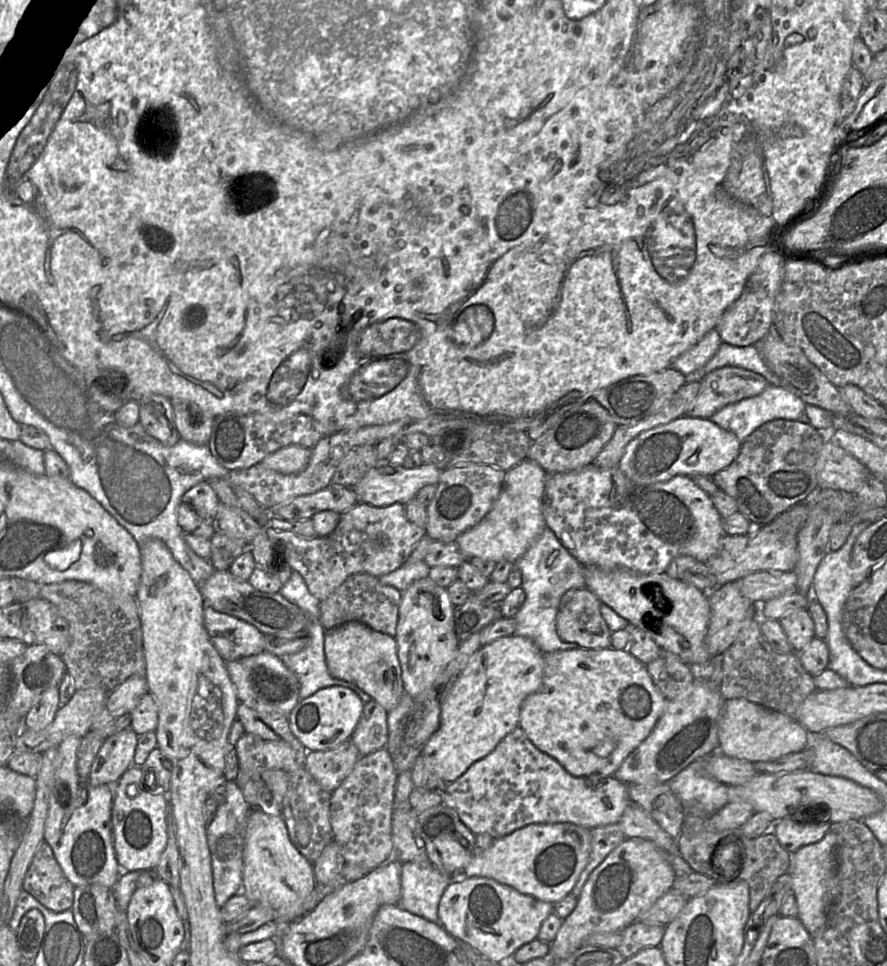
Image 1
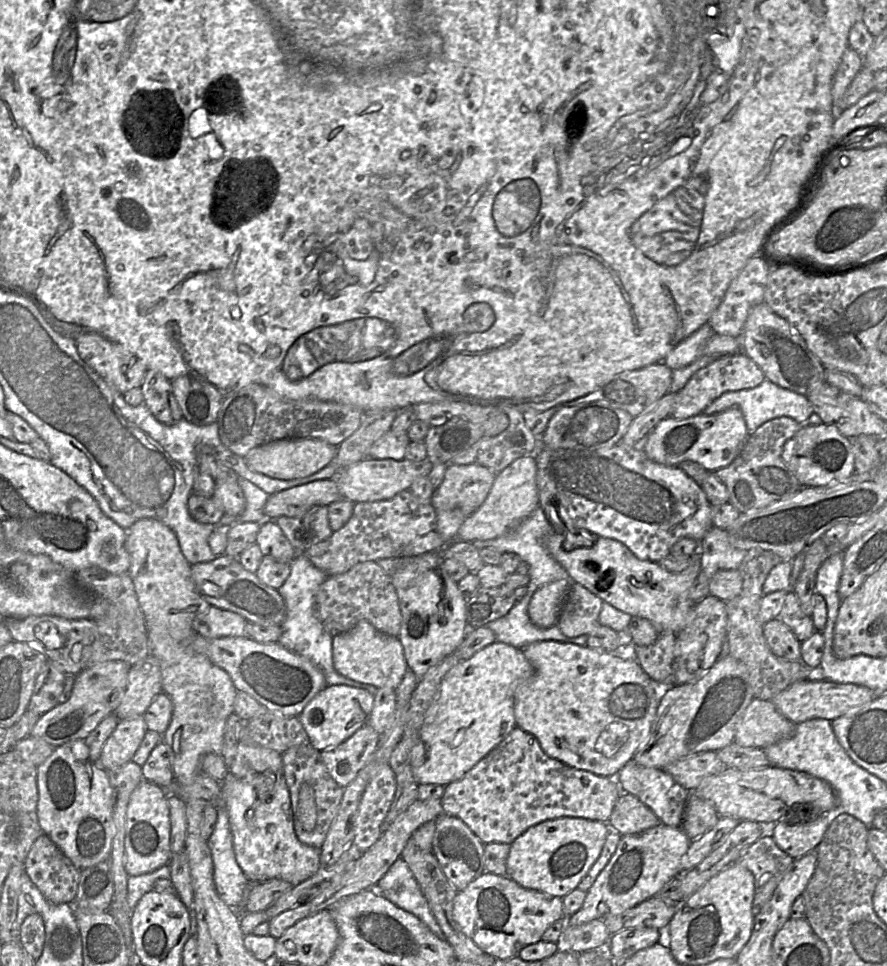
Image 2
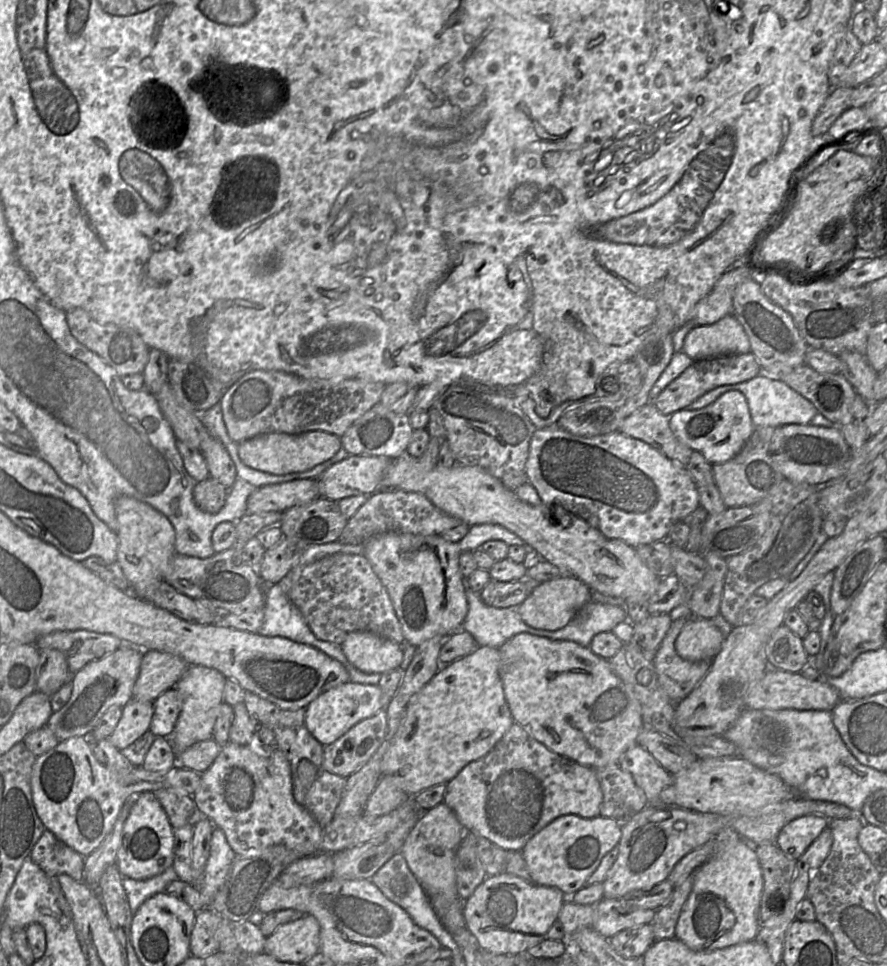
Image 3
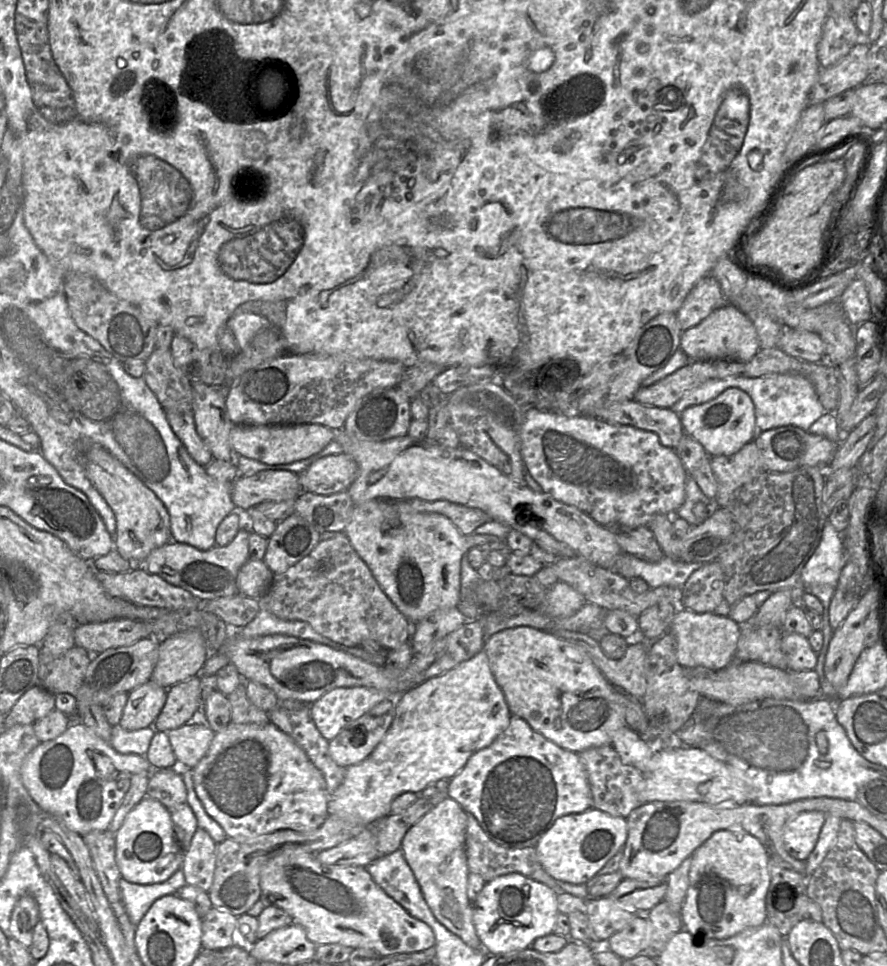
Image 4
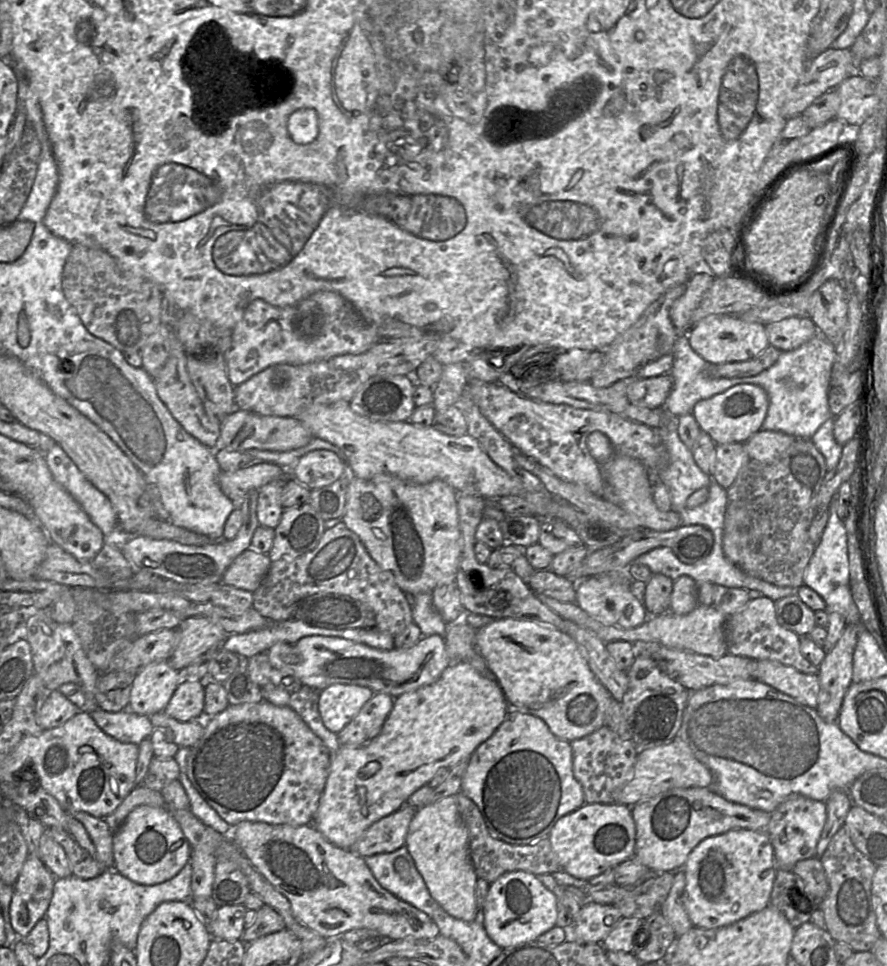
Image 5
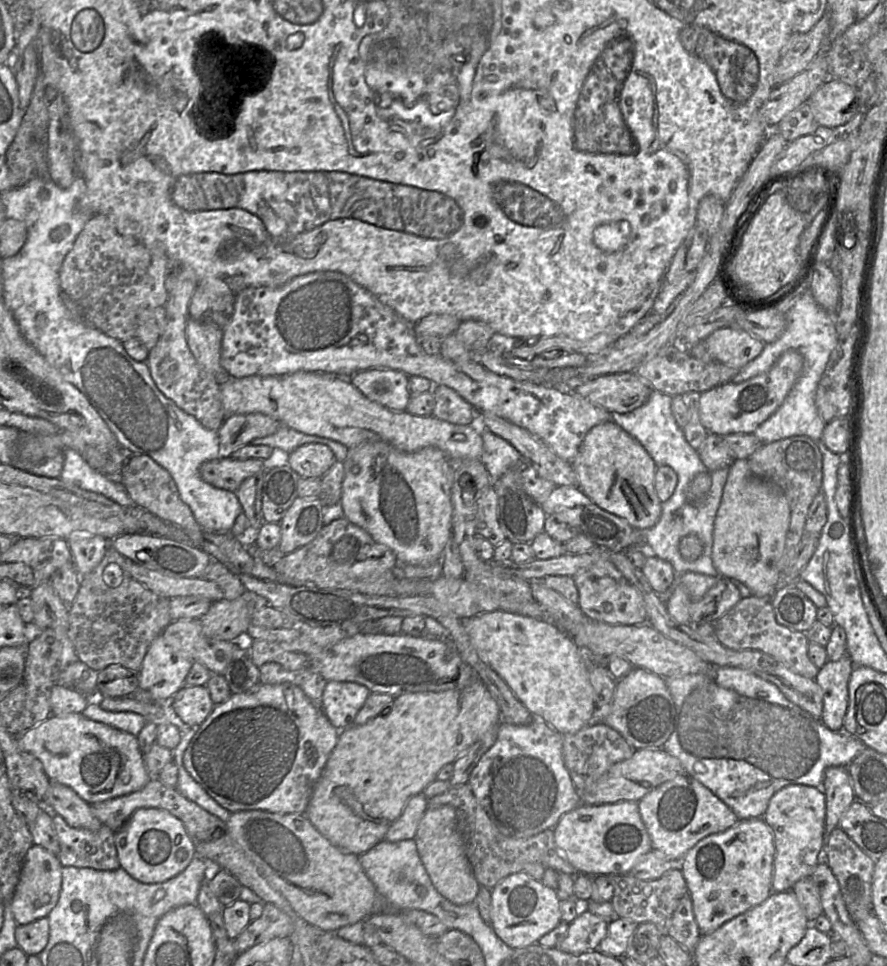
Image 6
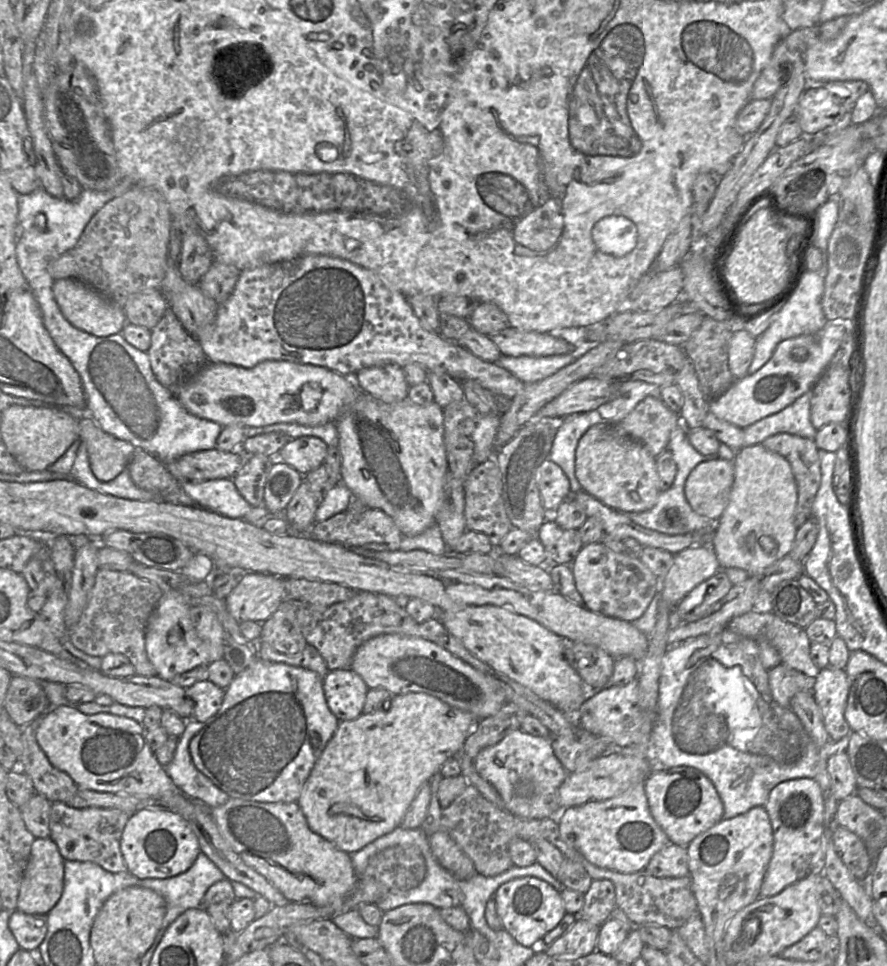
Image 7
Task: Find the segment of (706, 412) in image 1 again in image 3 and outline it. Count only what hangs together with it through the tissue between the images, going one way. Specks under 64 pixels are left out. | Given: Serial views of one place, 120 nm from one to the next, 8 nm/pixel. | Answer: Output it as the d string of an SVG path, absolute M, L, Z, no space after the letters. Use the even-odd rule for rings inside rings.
M752 353L720 355L708 359L696 360L676 379L667 385L661 393L650 402L664 415L671 416L679 410L686 409L696 399L719 386L738 384L761 374L761 366Z

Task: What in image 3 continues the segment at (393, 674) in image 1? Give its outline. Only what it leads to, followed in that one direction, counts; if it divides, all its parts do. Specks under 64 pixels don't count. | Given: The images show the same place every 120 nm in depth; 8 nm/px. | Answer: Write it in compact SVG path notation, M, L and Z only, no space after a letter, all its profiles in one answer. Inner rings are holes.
M367 630L350 632L340 646L348 661L368 674L400 667L405 650L402 645Z

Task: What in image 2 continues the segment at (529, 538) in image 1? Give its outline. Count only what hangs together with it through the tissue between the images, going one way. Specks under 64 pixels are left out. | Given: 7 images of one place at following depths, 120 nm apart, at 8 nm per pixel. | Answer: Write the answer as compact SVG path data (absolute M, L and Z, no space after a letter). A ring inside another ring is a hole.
M535 455L517 459L496 474L487 498L475 513L466 517L458 530L457 539L471 543L477 540L490 540L514 529L539 506L536 474Z

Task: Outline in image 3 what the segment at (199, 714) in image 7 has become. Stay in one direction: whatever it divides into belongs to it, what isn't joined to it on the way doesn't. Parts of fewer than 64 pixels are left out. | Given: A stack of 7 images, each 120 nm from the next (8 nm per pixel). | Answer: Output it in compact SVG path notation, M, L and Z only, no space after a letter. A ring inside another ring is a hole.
M175 687L163 692L153 701L154 713L149 730L156 737L169 738L182 708L181 697Z

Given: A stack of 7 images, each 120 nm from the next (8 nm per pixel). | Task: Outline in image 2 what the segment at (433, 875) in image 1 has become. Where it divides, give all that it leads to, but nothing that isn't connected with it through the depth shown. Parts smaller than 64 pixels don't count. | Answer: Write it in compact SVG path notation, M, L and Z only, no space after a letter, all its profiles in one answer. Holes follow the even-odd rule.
M399 857L392 864L375 888L392 903L415 915L439 938L445 939L419 883L403 858Z

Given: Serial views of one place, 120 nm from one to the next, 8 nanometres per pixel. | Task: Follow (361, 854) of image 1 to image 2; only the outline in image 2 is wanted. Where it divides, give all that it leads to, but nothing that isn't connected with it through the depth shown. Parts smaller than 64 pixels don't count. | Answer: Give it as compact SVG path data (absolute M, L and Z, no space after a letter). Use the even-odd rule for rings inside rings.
M390 764L378 765L361 797L354 822L353 844L360 851L368 850L381 837L396 788L396 776Z

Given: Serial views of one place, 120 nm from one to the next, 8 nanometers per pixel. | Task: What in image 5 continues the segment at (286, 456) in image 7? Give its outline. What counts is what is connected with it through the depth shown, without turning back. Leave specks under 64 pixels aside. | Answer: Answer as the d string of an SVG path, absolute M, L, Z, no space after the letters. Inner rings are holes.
M324 449L303 455L293 468L295 480L310 490L328 486L346 472L346 463L334 452Z

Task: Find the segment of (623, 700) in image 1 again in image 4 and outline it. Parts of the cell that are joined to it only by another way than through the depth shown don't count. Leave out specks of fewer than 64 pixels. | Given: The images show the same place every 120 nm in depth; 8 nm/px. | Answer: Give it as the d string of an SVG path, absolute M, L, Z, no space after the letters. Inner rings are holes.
M518 626L504 629L493 634L484 642L483 649L487 654L494 678L504 693L511 714L524 719L533 730L537 731L557 746L565 750L580 753L589 748L612 745L616 731L626 725L625 709L621 703L621 691L608 681L582 646L572 641L561 639L550 631L539 630L530 626Z

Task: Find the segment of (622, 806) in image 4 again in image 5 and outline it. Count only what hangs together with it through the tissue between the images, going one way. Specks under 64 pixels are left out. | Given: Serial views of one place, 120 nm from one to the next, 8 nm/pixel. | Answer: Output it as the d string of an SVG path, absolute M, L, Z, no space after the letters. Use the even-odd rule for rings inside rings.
M608 726L572 742L572 770L588 804L613 804L618 792L632 778L637 753L630 740L621 739Z

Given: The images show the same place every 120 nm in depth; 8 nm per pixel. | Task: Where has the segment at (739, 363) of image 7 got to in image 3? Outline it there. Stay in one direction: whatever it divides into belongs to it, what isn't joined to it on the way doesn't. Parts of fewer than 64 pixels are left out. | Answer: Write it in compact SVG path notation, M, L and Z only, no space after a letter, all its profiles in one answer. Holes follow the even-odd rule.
M729 314L713 324L693 328L685 337L682 351L696 361L749 353L750 342L734 314Z

